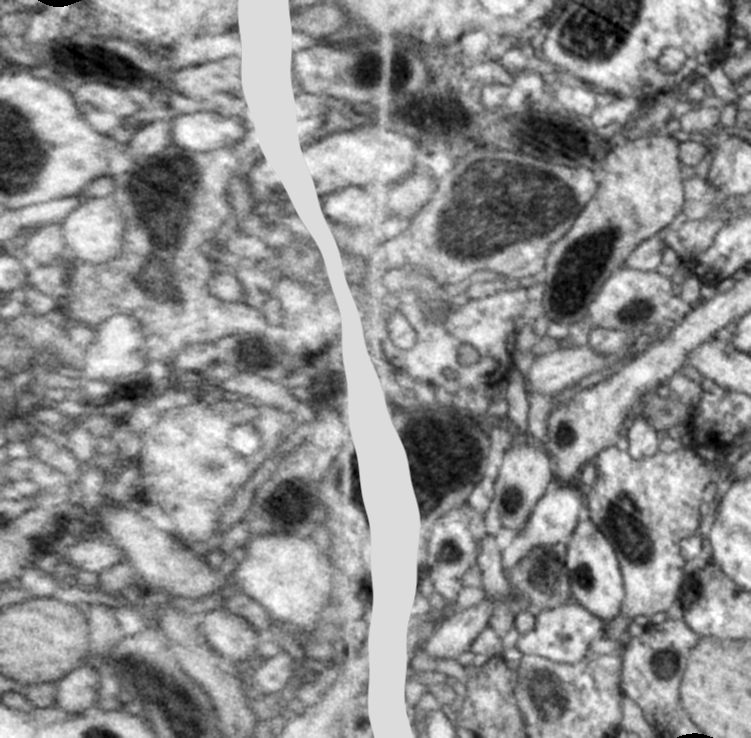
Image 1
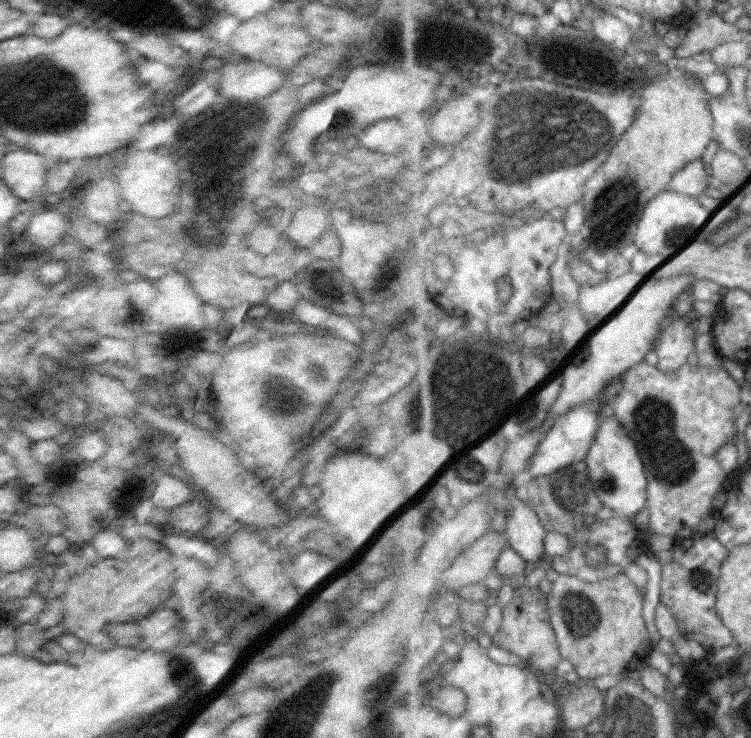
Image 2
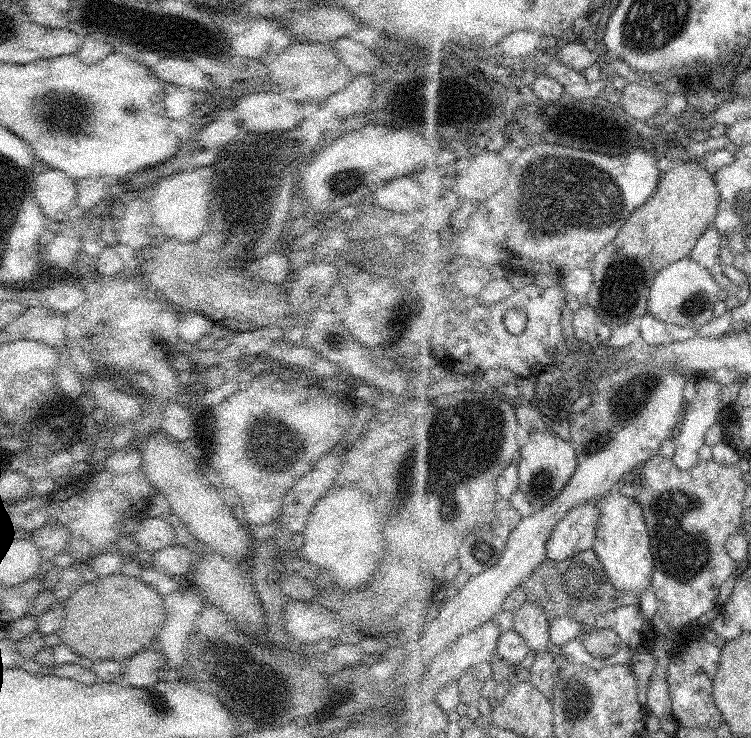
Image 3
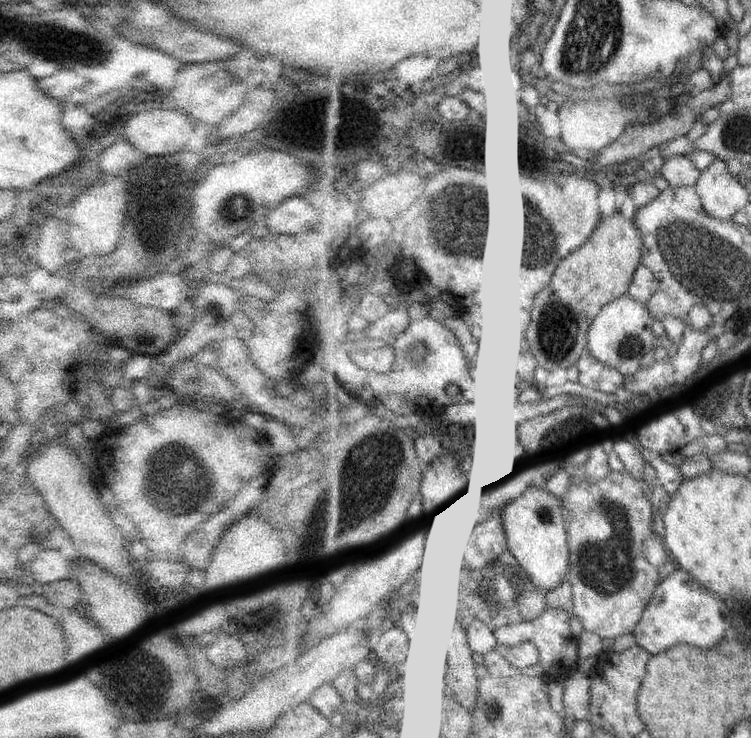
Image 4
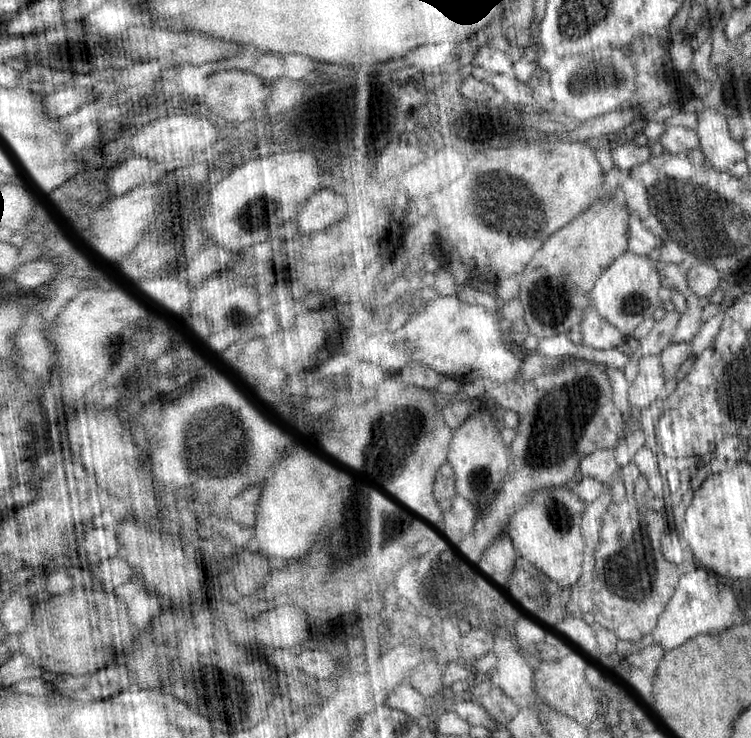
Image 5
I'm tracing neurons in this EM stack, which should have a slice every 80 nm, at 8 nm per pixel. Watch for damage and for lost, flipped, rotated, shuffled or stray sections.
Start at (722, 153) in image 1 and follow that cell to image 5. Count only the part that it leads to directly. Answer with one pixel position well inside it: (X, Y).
(721, 151)

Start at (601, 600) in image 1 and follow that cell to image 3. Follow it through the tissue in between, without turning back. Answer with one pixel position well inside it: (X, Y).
(623, 542)

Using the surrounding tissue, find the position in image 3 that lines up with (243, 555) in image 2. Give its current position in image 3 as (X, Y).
(228, 598)

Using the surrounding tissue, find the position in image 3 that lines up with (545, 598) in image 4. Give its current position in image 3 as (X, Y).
(626, 591)

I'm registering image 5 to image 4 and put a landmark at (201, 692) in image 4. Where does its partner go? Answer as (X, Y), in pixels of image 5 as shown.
(285, 702)

